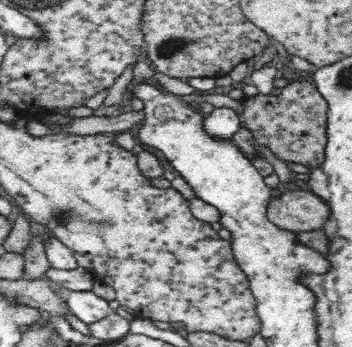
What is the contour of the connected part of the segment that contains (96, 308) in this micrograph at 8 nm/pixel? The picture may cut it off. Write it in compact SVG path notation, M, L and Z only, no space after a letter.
M88 290L72 292L70 298L65 303L71 310L71 314L78 317L87 325L102 320L102 318L110 313L109 302Z

